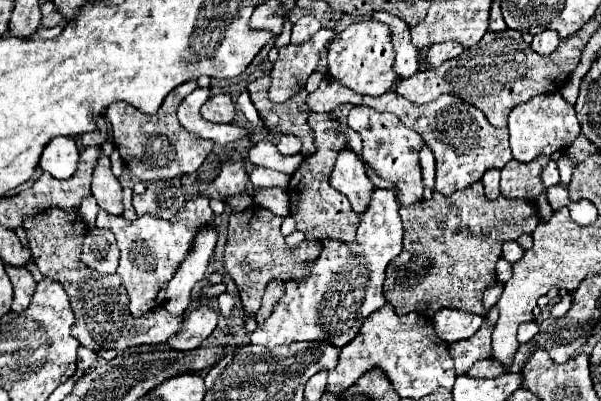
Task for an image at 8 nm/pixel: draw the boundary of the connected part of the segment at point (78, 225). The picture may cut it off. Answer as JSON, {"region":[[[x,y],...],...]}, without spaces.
{"region":[[[47,210],[37,218],[27,220],[23,228],[27,230],[29,248],[41,274],[51,280],[57,280],[69,296],[71,308],[75,312],[75,324],[71,326],[71,334],[73,338],[79,340],[81,346],[95,352],[103,348],[115,348],[117,352],[123,352],[127,348],[141,344],[161,344],[167,342],[173,334],[179,334],[183,326],[183,316],[173,316],[161,306],[155,312],[151,310],[135,318],[129,314],[129,306],[127,306],[129,300],[121,278],[117,274],[101,276],[91,268],[83,266],[81,244],[87,228],[79,212]]]}

